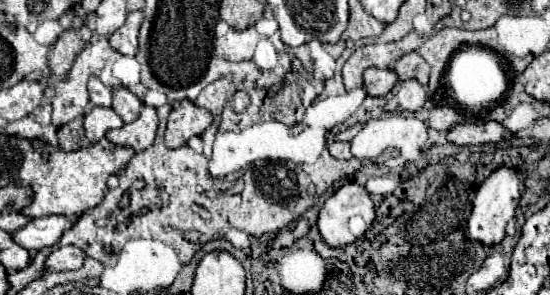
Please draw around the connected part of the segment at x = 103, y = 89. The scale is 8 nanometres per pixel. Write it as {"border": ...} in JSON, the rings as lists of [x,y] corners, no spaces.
{"border":[[[93,75],[89,79],[89,95],[91,95],[91,103],[93,105],[111,107],[111,89],[107,85],[103,85],[97,75]]]}

